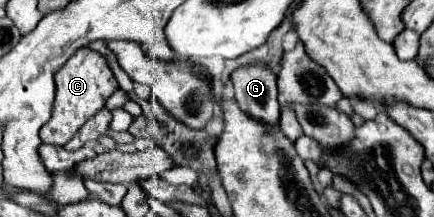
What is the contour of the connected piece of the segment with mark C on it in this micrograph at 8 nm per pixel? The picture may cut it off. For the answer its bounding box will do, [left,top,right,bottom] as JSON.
[40,47,118,145]

